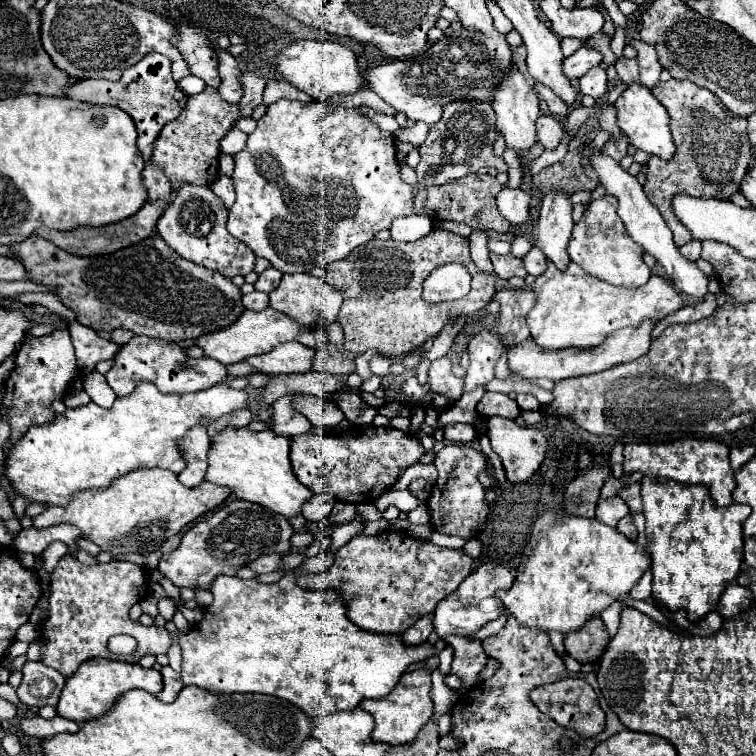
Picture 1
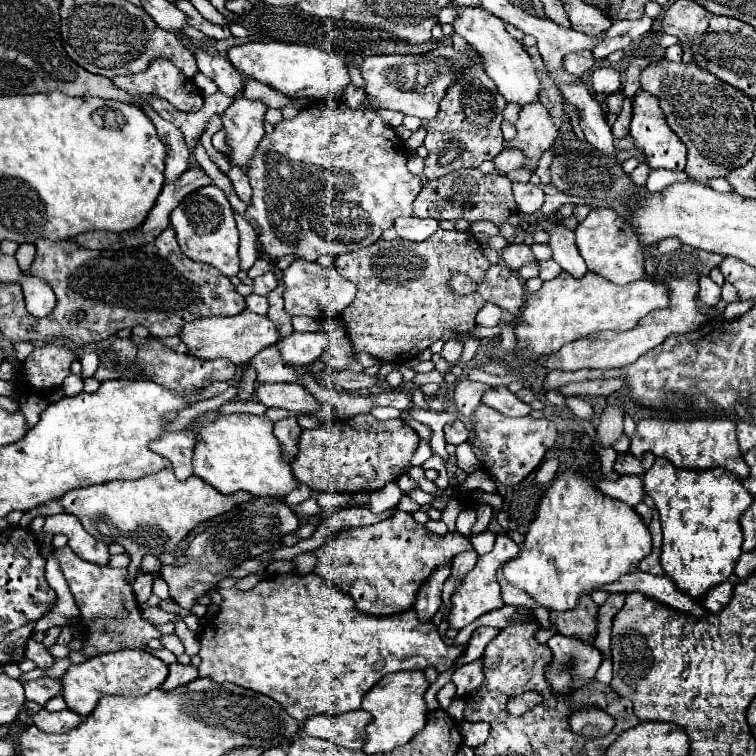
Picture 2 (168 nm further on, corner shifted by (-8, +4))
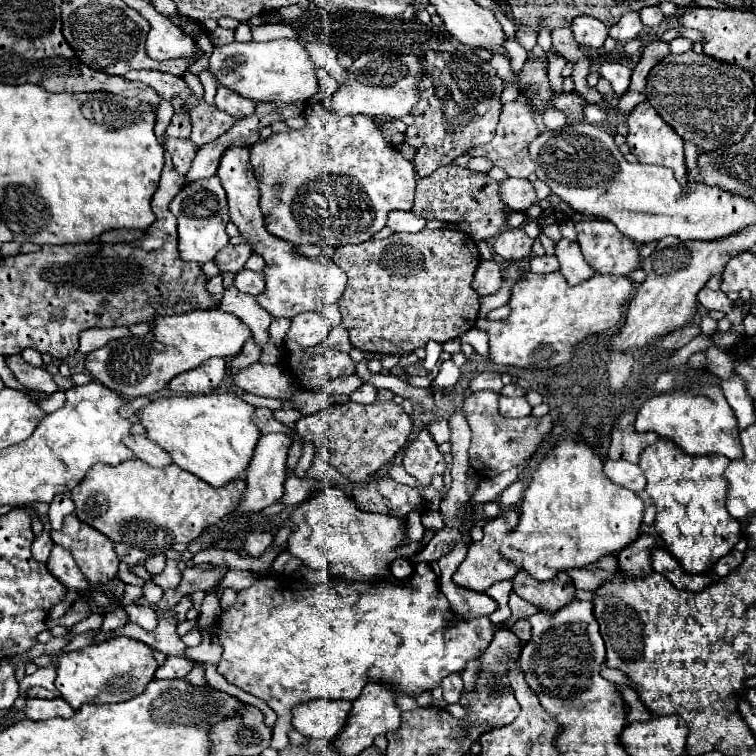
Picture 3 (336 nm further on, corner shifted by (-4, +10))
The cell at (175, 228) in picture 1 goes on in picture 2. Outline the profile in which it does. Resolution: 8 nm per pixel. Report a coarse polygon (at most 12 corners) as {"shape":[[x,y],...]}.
{"shape":[[215,184],[171,214],[181,252],[239,272],[239,232]]}

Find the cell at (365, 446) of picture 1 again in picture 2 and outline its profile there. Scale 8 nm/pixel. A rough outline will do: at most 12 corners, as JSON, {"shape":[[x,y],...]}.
{"shape":[[359,414],[301,432],[293,474],[319,492],[373,492],[419,434]]}

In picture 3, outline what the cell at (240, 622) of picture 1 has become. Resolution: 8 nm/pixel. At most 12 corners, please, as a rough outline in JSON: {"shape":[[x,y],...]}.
{"shape":[[429,564],[365,586],[267,576],[217,670],[279,718],[367,682],[417,696],[489,646]]}

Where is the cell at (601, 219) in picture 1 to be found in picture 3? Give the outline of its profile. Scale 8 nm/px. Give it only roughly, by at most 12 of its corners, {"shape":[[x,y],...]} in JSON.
{"shape":[[611,222],[575,230],[595,272],[627,276],[639,248]]}

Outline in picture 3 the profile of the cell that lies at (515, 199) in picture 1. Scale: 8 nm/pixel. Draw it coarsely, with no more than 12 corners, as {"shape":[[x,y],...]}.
{"shape":[[507,178],[501,198],[511,210],[525,212],[537,194],[529,180]]}

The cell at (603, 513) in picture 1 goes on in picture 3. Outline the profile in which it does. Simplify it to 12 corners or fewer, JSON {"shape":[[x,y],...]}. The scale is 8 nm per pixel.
{"shape":[[607,460],[603,470],[611,482],[639,494],[645,476],[637,464]]}

